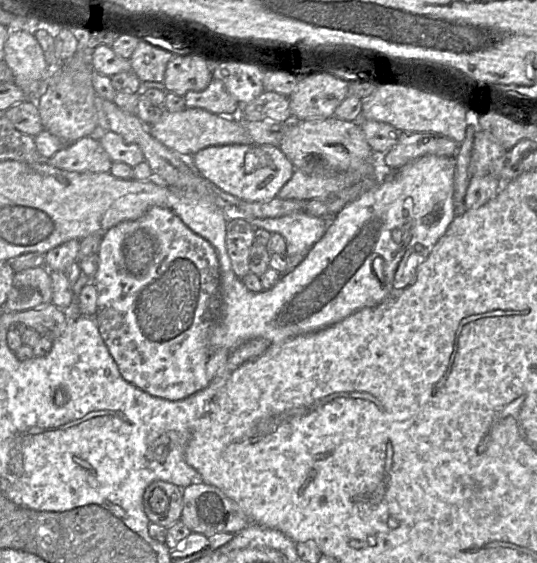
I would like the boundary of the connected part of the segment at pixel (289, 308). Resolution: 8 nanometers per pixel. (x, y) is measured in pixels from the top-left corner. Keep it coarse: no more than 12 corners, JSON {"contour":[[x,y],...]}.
{"contour":[[454,157],[394,170],[269,290],[234,273],[190,164],[169,208],[216,250],[221,341],[332,326],[413,282],[453,222]]}

